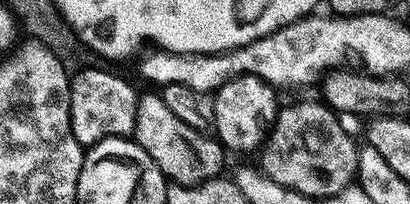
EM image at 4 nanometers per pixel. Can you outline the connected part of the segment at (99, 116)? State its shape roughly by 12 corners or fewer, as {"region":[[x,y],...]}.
{"region":[[111,70],[70,75],[73,136],[85,148],[134,135],[139,98]]}

